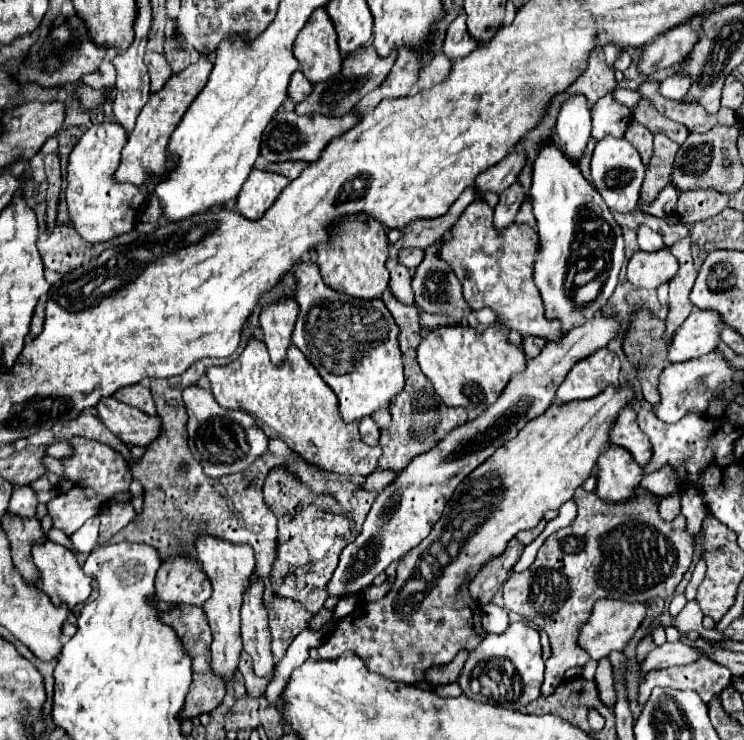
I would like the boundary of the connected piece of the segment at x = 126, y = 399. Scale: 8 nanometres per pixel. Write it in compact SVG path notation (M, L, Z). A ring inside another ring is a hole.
M137 383L137 385L131 385L131 387L123 387L119 391L115 391L115 397L131 407L137 407L141 411L145 411L147 415L157 415L155 411L155 403L151 399L151 393L149 393L149 387Z

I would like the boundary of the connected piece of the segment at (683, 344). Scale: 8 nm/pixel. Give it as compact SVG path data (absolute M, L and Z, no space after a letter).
M695 309L685 323L675 331L667 361L687 361L711 353L721 341L719 331L719 313L717 311L699 311Z

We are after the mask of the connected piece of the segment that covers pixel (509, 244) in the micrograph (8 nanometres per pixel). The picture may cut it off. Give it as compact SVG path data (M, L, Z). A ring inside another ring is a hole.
M473 201L459 221L451 227L451 235L443 237L443 247L439 257L445 259L463 285L465 301L477 311L491 307L507 327L519 331L521 335L537 335L547 341L563 337L561 323L545 317L545 307L539 289L533 283L535 255L539 253L539 237L529 227L511 225L505 233L497 233L491 221L493 209L483 201Z

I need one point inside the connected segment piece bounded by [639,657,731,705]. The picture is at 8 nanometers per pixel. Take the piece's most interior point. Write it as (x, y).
(706, 677)

